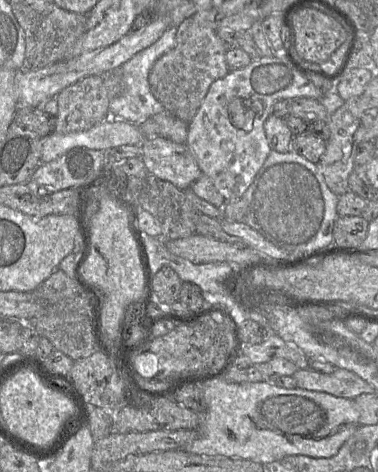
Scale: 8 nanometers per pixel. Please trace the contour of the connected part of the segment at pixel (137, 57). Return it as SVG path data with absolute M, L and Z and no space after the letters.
M170 27L151 46L140 51L123 63L119 70L124 83L123 92L110 100L109 112L111 118L117 118L129 123L139 124L152 116L165 112L163 105L152 95L149 85L149 73L154 63L175 45L176 28Z

